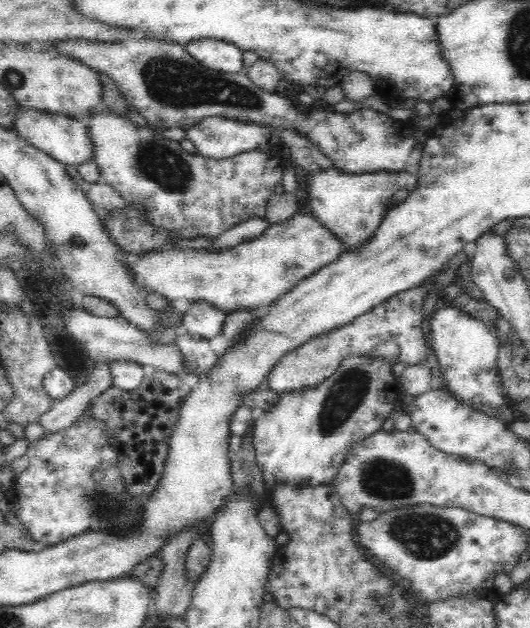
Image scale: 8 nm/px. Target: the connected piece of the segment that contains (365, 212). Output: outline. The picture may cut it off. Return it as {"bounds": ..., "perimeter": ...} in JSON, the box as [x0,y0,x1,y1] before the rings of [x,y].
{"bounds":[303,167,417,251],"perimeter":[[[332,167],[321,172],[310,172],[304,177],[303,183],[311,213],[340,238],[341,247],[346,251],[359,248],[373,238],[383,215],[389,210],[388,204],[394,192],[398,189],[414,191],[417,186],[417,173],[402,171],[344,174]]]}

